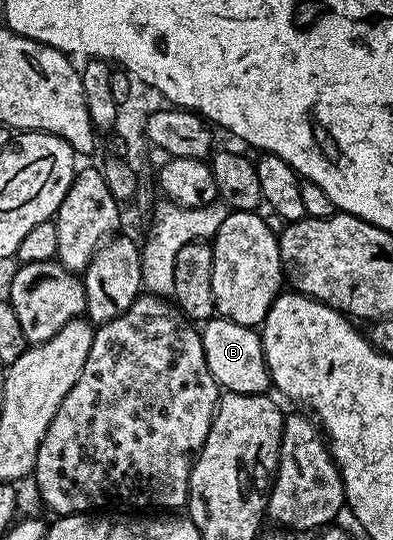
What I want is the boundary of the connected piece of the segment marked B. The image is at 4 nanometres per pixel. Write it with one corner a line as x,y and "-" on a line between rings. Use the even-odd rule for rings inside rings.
215,316
201,327
200,333
208,372
212,372
223,391
232,394
266,394
271,389
262,336
255,327
241,326
227,318

